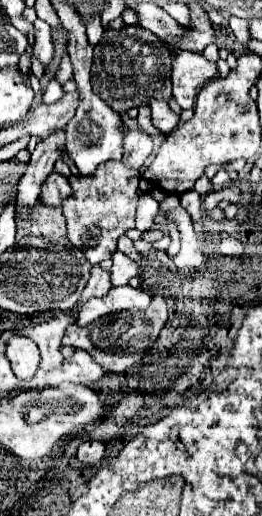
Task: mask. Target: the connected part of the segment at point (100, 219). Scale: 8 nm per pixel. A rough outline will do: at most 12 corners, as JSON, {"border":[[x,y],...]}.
{"border":[[124,135],[122,161],[72,175],[68,239],[90,263],[134,227],[152,137]]}

